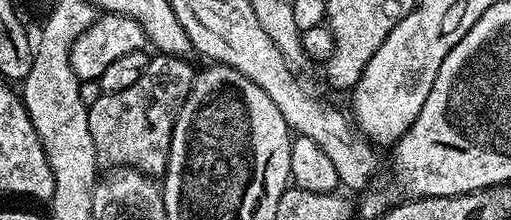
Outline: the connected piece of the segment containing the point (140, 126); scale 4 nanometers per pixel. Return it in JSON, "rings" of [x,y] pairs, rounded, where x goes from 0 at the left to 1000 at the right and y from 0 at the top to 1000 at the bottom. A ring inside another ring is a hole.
{"rings":[[[297,250],[284,336],[276,336],[260,391],[200,423],[190,464],[172,486],[174,609],[182,609],[182,682],[196,768],[266,764],[297,809],[325,786],[342,541],[386,359],[374,282],[354,255]]]}

